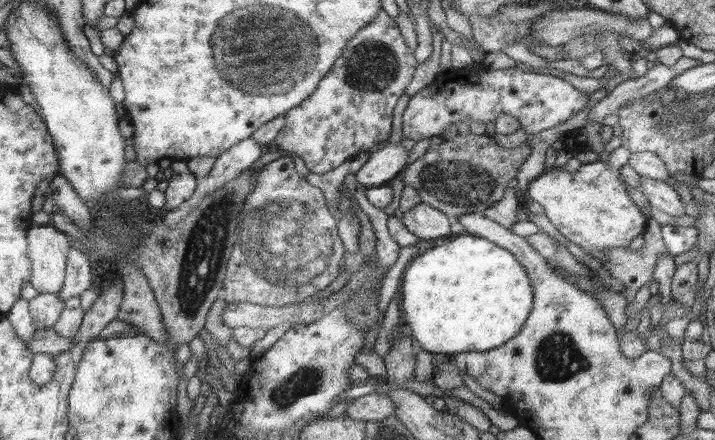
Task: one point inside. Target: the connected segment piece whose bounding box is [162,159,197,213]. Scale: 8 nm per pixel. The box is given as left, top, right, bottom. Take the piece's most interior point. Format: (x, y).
(182, 184)

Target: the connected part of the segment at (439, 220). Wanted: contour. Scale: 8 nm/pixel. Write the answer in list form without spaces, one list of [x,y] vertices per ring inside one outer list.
[[[426,203],[416,204],[402,218],[404,226],[418,237],[420,244],[440,240],[442,236],[452,234],[452,221],[447,214]]]

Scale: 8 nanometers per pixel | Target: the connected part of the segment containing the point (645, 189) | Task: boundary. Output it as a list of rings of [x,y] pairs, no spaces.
[[[640,176],[639,180],[639,190],[646,196],[653,209],[661,210],[672,217],[681,217],[686,214],[686,206],[682,205],[673,185],[650,177]]]

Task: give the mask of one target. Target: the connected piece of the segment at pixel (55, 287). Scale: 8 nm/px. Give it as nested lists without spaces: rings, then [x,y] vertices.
[[[33,224],[27,232],[28,257],[32,262],[29,284],[39,294],[58,294],[66,282],[66,256],[70,238],[51,224]]]

